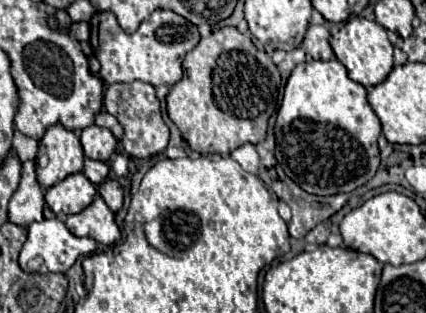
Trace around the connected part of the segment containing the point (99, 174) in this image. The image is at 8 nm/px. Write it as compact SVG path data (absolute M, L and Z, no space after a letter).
M85 159L85 167L83 167L83 175L91 181L91 183L95 183L95 185L99 185L99 183L103 183L105 179L107 179L107 175L109 175L109 167L103 163L103 161L93 161L93 159Z

